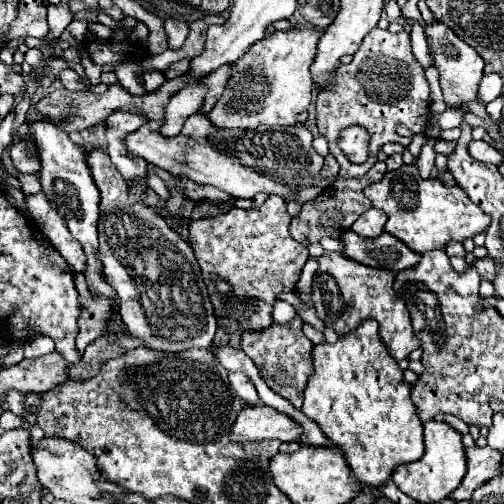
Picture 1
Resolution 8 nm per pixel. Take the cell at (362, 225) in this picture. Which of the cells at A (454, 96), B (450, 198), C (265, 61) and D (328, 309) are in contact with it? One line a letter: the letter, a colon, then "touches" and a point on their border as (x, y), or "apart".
A: apart
B: touches (383, 212)
C: apart
D: apart

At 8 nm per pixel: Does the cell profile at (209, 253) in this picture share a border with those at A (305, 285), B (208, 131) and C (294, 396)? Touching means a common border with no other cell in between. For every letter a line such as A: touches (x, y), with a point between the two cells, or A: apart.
A: touches (300, 274)
B: touches (277, 197)
C: touches (253, 331)

